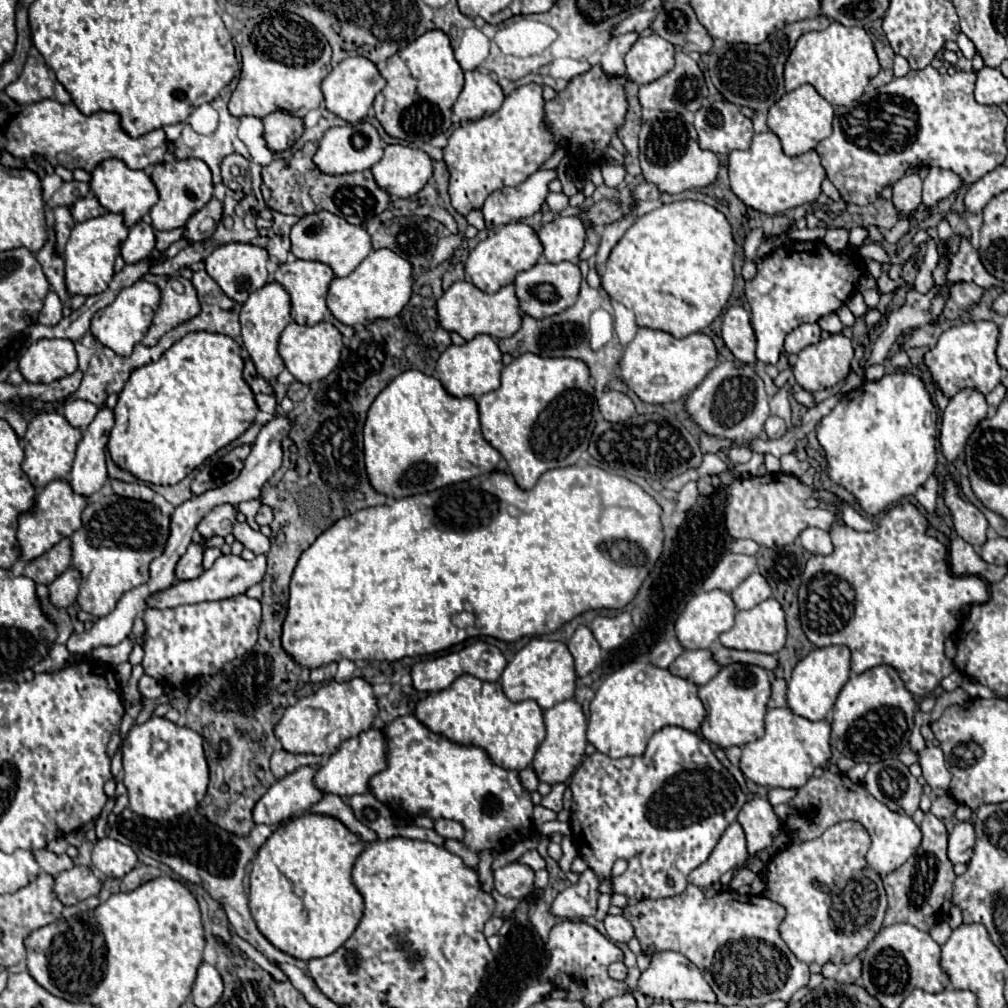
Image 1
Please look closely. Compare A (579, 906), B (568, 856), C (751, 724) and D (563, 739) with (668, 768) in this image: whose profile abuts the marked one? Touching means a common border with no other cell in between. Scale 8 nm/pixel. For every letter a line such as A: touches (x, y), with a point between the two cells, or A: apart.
A: touches (595, 873)
B: touches (574, 845)
C: touches (705, 738)
D: touches (575, 769)

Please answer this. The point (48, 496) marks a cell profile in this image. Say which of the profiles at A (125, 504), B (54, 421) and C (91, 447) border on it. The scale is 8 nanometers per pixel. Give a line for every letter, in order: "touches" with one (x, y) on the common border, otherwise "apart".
A: touches (81, 518)
B: touches (51, 481)
C: touches (75, 491)

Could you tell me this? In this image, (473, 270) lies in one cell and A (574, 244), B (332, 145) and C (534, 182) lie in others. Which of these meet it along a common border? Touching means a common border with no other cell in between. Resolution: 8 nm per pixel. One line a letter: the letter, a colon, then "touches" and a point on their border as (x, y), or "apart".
A: touches (542, 244)
B: apart
C: touches (503, 225)

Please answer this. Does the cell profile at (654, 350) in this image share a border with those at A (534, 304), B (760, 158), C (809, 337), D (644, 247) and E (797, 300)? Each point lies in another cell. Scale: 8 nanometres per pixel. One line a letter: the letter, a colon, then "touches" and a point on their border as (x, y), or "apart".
A: apart
B: apart
C: apart
D: touches (671, 333)
E: apart

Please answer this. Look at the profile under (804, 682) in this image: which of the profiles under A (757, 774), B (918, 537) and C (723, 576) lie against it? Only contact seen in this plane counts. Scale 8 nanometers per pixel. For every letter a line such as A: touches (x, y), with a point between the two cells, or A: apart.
A: touches (806, 717)
B: touches (846, 647)
C: apart

